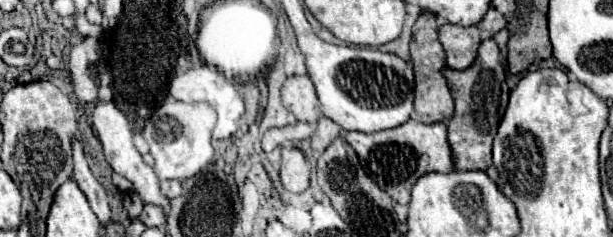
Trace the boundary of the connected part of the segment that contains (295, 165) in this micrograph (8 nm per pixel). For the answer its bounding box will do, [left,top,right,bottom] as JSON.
[281,147,309,193]

